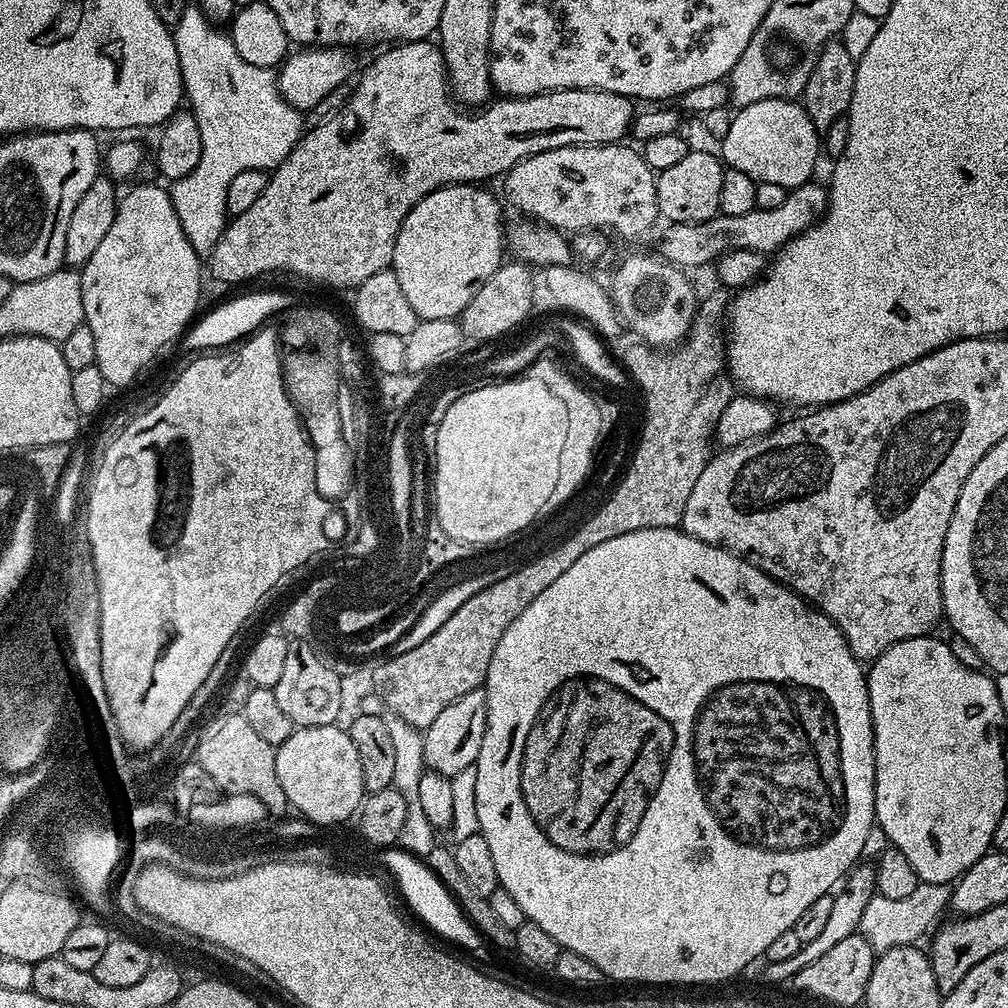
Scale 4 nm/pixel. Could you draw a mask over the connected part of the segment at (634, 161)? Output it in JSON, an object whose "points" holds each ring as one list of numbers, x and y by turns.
{"points":[[617,142,614,144,575,144,574,146,566,146,565,148,559,148,558,150,546,150,542,154,534,154,530,158,526,158,522,162,518,162,514,167,506,173,506,175,503,177,502,183,504,183,504,192,503,195,506,197,508,195,508,200,510,203,513,204,514,207,517,208,520,212,525,212,525,217,531,218,533,221,539,222,547,227,555,228,565,234,575,234,578,232,585,232,588,228,598,228,603,230,605,233,611,234,613,237,616,236,640,236,643,234,643,232,648,232,652,228,652,223,655,222,655,220,658,220,658,213,656,211,656,177,657,173,653,172,652,168,650,166,646,166,646,162,644,161,643,155,639,151,636,152,632,148,627,148,627,143,624,142]]}

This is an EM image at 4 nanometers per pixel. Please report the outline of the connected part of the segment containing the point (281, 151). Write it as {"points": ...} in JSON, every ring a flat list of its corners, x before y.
{"points":[[198,6,185,7,182,18,171,29,174,38,174,50,178,50,178,62,182,70,184,95,190,105,190,111,196,117,198,130,202,134,202,158,198,158,198,166,186,174,186,178,175,181,170,191,174,210,178,214,178,222,182,222,182,230,201,254,211,253,212,248,222,238,224,227,229,222,228,207,226,206,226,190,230,190,230,182,234,174,242,170,275,169,277,163,287,158,290,150,300,141,306,131,306,123,301,109,296,108,284,95,277,73,270,68,250,66,234,50,234,42,227,31,219,32,219,27]]}

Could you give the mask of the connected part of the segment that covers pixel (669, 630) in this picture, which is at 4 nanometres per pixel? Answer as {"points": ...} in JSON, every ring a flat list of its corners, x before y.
{"points":[[679,527,647,528,634,530,630,534,618,534,618,538,609,538,598,546,590,546,570,570,564,571,510,626,506,626,506,634,498,638,498,646,494,646,494,658,490,658,490,670,486,670,486,678,482,685,485,692,486,734,482,738,482,750,478,750,477,786,475,801,477,802,477,826,482,838,490,845,490,854,494,858,494,867,498,870,500,887,505,888,522,906,525,920,532,920,554,942,560,944,565,952,582,954,598,970,604,972,611,980,641,980,644,984,716,984,719,980,728,980,736,976,747,964,752,964,763,957,766,946,786,934,786,930,795,928,800,917,818,898,829,895,856,867,864,847,868,844,868,835,876,824,874,810,874,730,872,729,872,711,870,710,870,694,866,668,857,660,846,638,838,630,838,626,825,612,808,603,797,592,770,578,762,570,758,570,741,556,735,556,724,548,702,542]]}

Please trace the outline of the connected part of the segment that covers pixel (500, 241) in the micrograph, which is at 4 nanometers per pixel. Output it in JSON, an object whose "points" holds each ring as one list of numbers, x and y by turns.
{"points":[[479,183,445,184,416,203,398,230,390,268,420,320,457,319,505,259,501,197,484,188]]}

